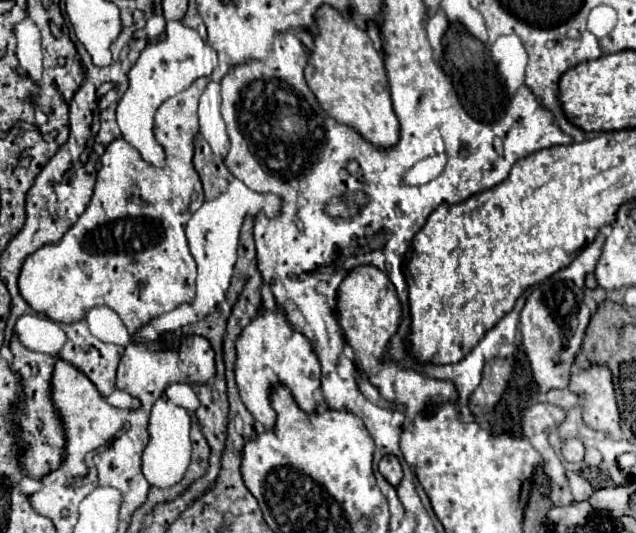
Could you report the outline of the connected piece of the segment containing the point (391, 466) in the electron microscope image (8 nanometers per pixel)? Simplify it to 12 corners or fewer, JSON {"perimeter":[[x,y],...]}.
{"perimeter":[[386,455],[378,469],[396,487],[402,467],[394,455]]}

